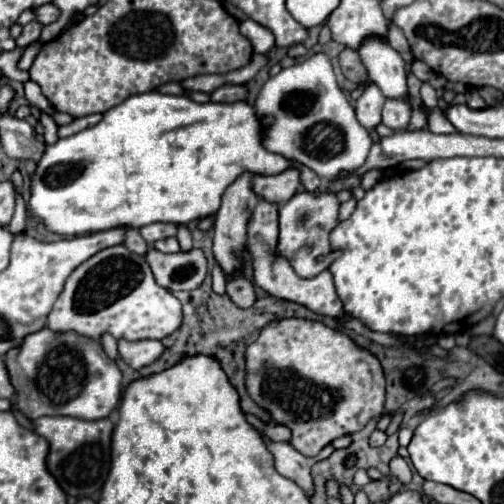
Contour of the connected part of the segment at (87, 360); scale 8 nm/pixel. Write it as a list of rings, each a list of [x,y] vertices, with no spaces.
[[[43,328],[29,334],[21,348],[5,356],[11,382],[15,386],[15,408],[27,418],[73,416],[81,420],[107,418],[121,396],[121,370],[103,352],[101,344],[75,332],[57,334]]]

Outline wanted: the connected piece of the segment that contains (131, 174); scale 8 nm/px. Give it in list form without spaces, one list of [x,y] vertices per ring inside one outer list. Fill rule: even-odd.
[[[145,92],[145,94],[135,94],[129,96],[125,102],[119,106],[113,106],[107,110],[101,118],[99,124],[93,128],[81,130],[69,138],[59,138],[55,144],[47,144],[43,158],[39,160],[35,168],[35,176],[31,176],[31,198],[29,198],[29,212],[33,218],[41,220],[47,230],[61,234],[61,236],[83,236],[91,232],[101,232],[101,230],[111,230],[111,228],[143,228],[153,222],[173,222],[173,224],[189,224],[193,220],[201,220],[205,216],[211,216],[219,210],[221,206],[221,196],[225,188],[241,174],[241,172],[251,172],[251,174],[277,174],[289,168],[289,160],[283,156],[277,156],[273,152],[265,152],[261,146],[261,124],[253,112],[253,106],[247,102],[233,102],[233,104],[217,104],[217,102],[207,102],[207,104],[197,104],[187,96],[171,96],[171,94],[161,94],[161,92]]]

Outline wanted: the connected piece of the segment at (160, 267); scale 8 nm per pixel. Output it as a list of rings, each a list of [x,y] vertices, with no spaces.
[[[149,248],[145,260],[151,266],[157,284],[171,292],[193,290],[201,286],[207,274],[207,260],[201,250],[163,254],[155,248]]]

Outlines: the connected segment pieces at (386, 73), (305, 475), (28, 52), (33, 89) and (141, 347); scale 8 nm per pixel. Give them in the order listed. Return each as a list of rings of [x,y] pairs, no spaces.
[[[369,38],[361,44],[359,56],[369,72],[369,80],[381,88],[387,98],[409,102],[405,62],[385,40]]]
[[[263,436],[269,452],[275,458],[275,468],[285,478],[293,480],[297,486],[303,488],[303,492],[309,496],[313,494],[313,478],[311,478],[311,466],[317,462],[317,458],[307,458],[299,454],[291,444],[287,442],[273,442],[267,436]]]
[[[33,42],[33,44],[29,44],[29,46],[25,48],[25,52],[23,52],[21,60],[19,60],[19,68],[21,68],[21,70],[29,70],[29,68],[31,68],[31,64],[33,64],[33,60],[35,60],[35,56],[37,56],[37,52],[39,52],[41,46],[43,46],[41,42]]]
[[[33,80],[25,82],[25,96],[27,96],[29,104],[37,106],[39,110],[43,110],[43,112],[47,112],[47,114],[51,114],[51,112],[53,112],[53,108],[51,108],[49,100],[43,96],[43,92],[41,92],[41,88],[39,88],[39,84],[37,84],[37,82],[33,82]]]
[[[119,340],[119,354],[121,358],[135,370],[153,364],[161,358],[165,352],[165,346],[159,340],[139,340],[139,342],[127,342]]]

